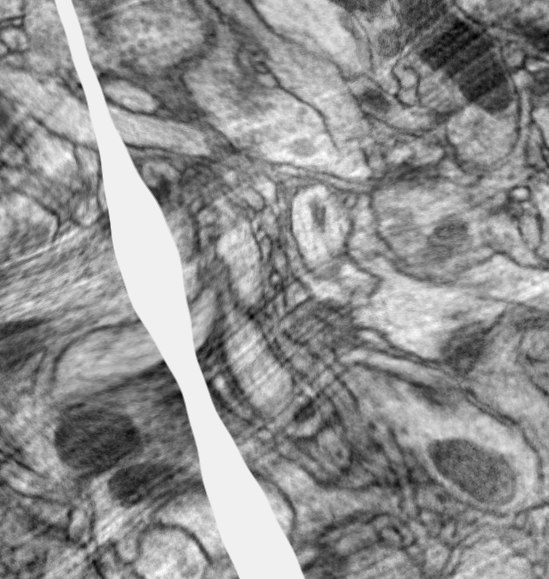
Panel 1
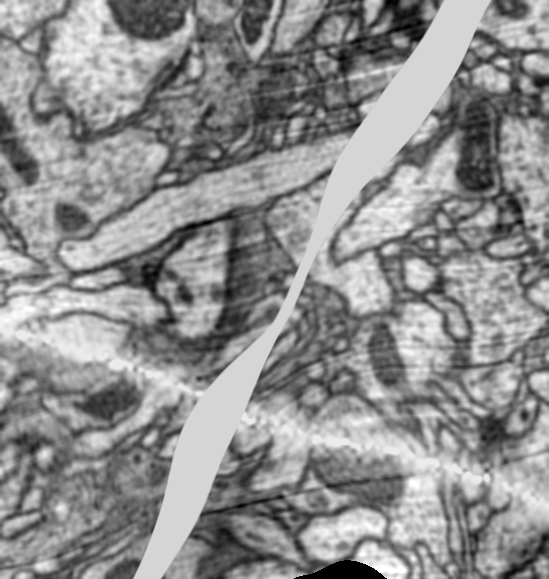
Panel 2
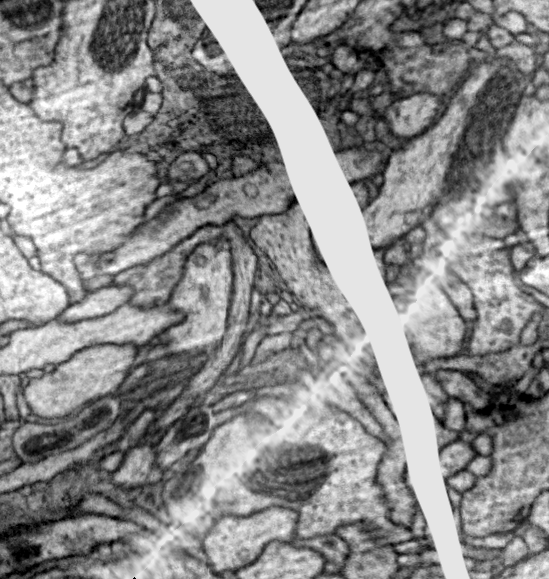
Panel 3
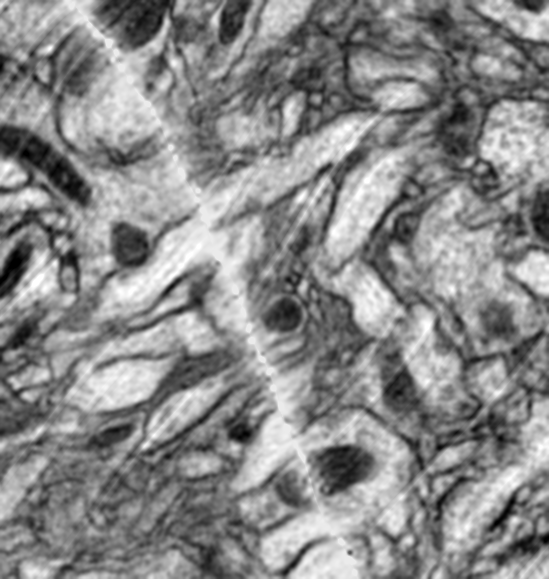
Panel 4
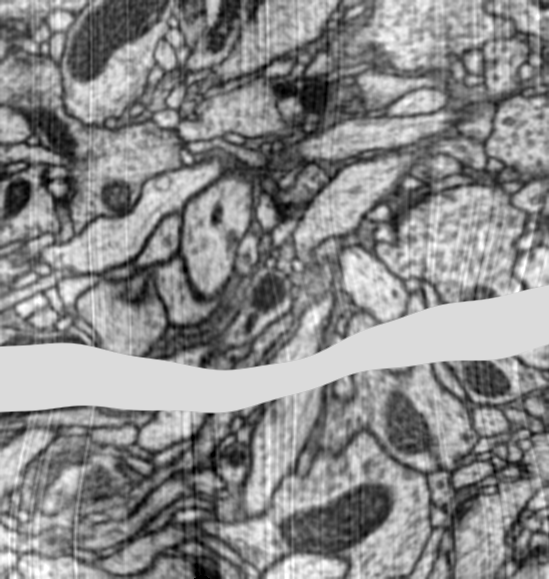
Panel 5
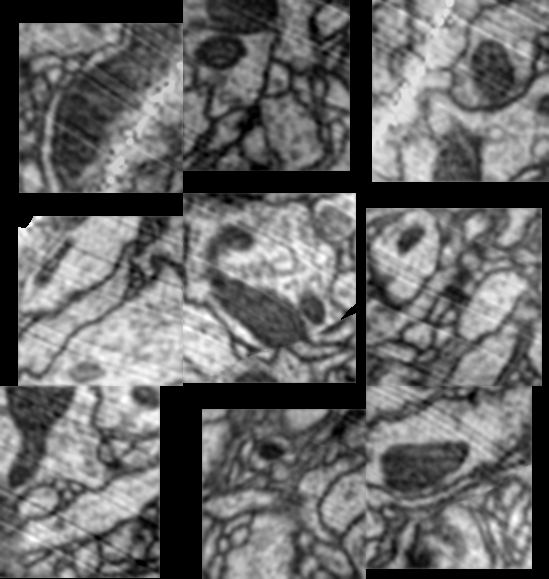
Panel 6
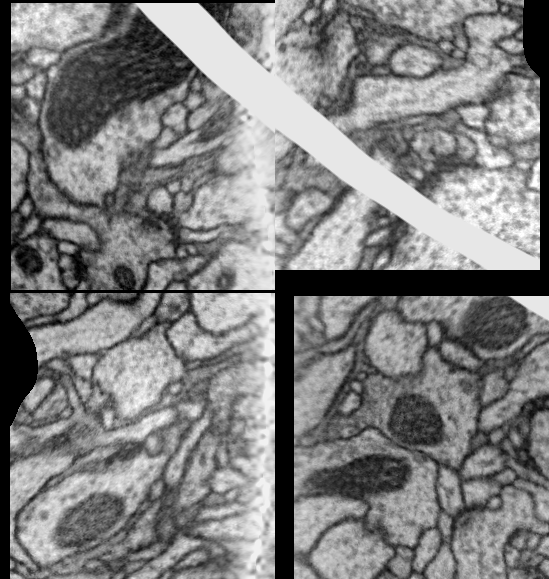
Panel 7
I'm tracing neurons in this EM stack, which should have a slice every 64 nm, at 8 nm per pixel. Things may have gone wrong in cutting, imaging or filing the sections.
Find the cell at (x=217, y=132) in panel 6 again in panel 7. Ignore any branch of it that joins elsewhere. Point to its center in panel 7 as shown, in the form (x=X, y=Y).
(x=429, y=546)

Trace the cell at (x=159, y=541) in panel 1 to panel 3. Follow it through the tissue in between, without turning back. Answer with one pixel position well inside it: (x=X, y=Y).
(x=284, y=572)

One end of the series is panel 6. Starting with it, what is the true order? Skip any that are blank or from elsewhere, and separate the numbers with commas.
6, 1, 7, 5, 4, 2, 3

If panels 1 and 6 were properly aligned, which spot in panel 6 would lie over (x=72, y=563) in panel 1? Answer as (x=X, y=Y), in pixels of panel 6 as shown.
(x=283, y=109)

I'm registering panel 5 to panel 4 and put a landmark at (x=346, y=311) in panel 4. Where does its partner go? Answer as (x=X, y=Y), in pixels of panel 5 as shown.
(x=335, y=277)

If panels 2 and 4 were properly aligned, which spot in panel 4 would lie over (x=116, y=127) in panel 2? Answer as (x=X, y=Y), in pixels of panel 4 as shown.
(x=143, y=149)

